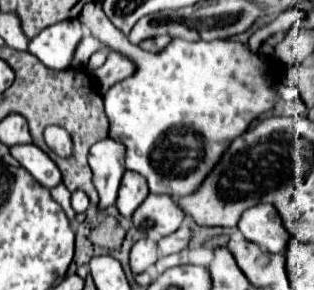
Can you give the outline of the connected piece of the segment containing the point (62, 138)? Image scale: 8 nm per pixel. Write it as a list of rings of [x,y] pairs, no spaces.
[[[51,125],[51,127],[45,129],[43,135],[46,144],[57,156],[68,158],[72,155],[73,142],[71,135],[65,129],[61,129],[57,125]]]

